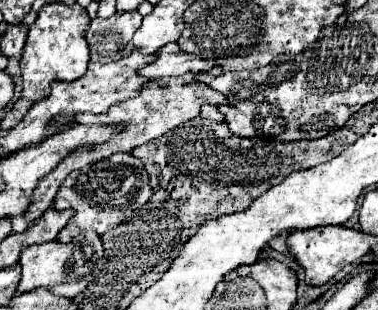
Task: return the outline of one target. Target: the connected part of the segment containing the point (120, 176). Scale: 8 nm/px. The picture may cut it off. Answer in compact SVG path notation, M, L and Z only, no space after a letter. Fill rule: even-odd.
M115 153L103 161L71 171L55 195L53 209L73 209L75 215L71 223L75 227L91 229L97 235L103 235L105 231L133 217L149 201L151 195L153 191L149 187L149 177L143 163L131 153Z

